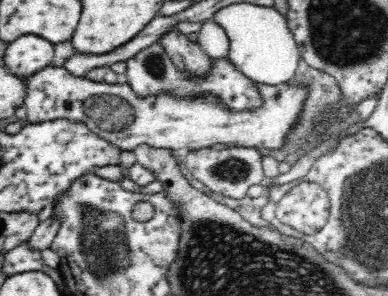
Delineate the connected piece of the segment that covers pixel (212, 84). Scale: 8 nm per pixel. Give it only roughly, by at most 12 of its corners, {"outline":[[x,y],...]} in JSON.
{"outline":[[159,43],[126,61],[139,99],[215,99],[229,113],[262,105],[258,84],[227,58],[185,75]]}

